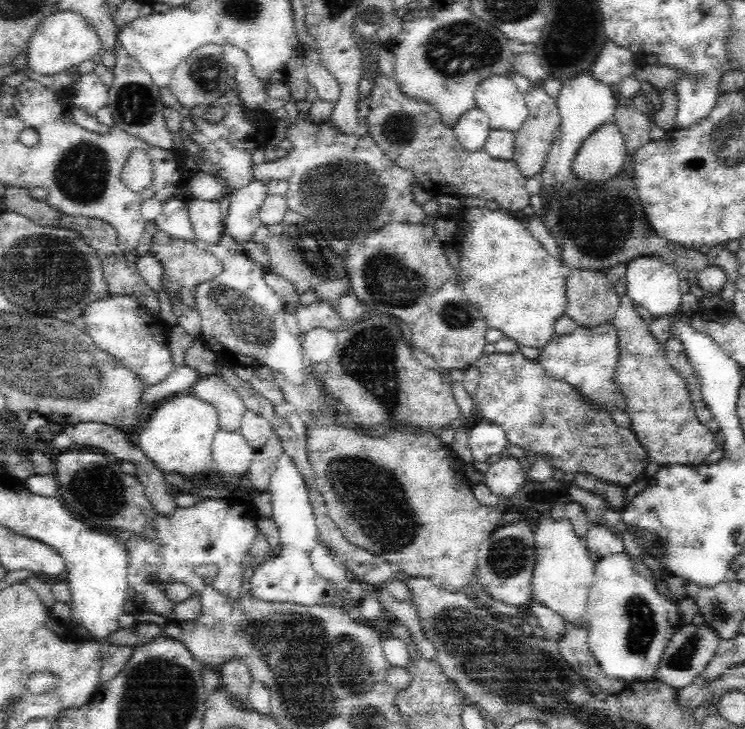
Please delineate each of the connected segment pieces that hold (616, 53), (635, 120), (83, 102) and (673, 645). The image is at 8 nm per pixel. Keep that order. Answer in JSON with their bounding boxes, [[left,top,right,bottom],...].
[[592,40,636,86],[612,106,652,176],[72,72,108,114],[654,624,720,690]]

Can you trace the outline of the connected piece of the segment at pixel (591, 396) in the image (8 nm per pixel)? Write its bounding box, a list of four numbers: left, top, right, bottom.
[536,326,626,412]

